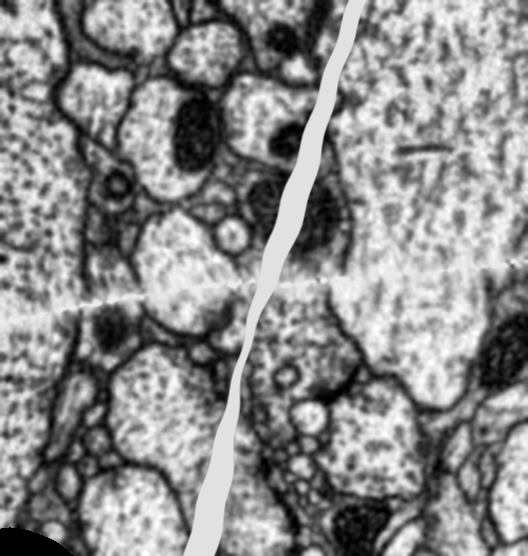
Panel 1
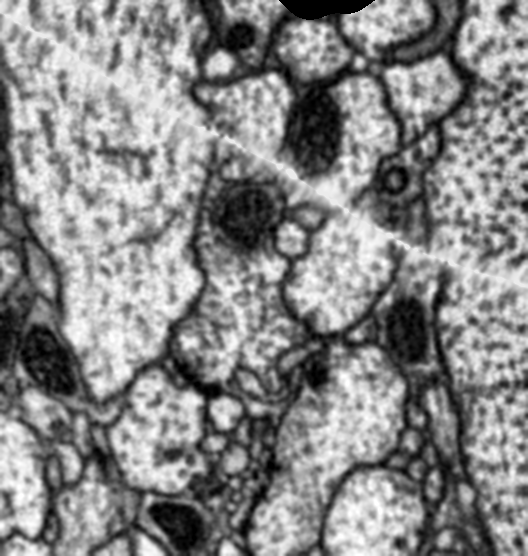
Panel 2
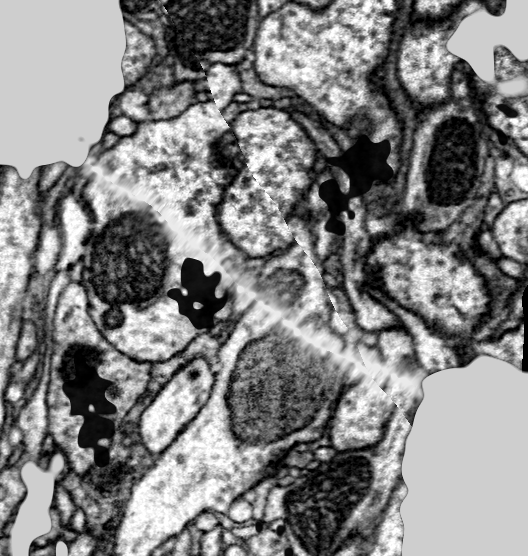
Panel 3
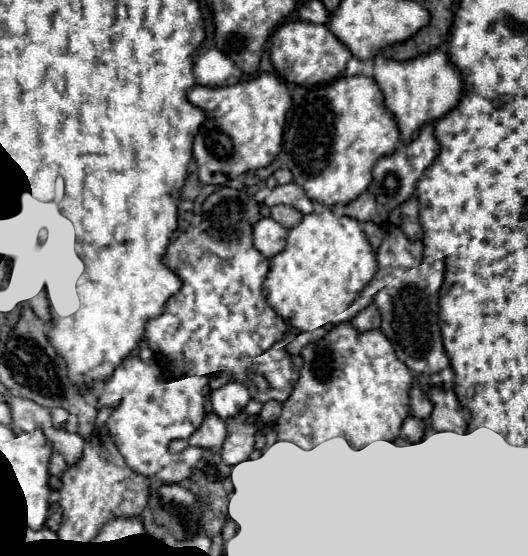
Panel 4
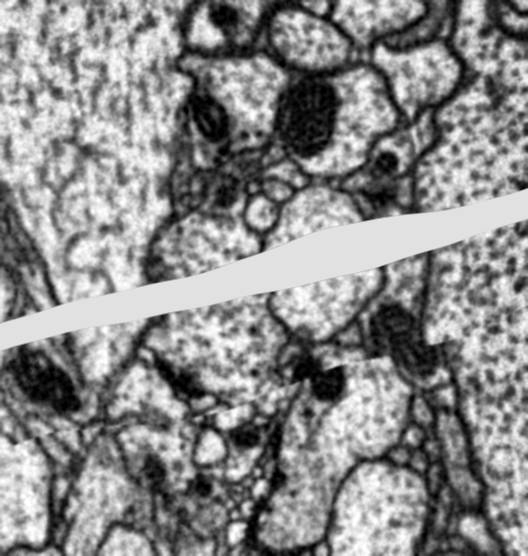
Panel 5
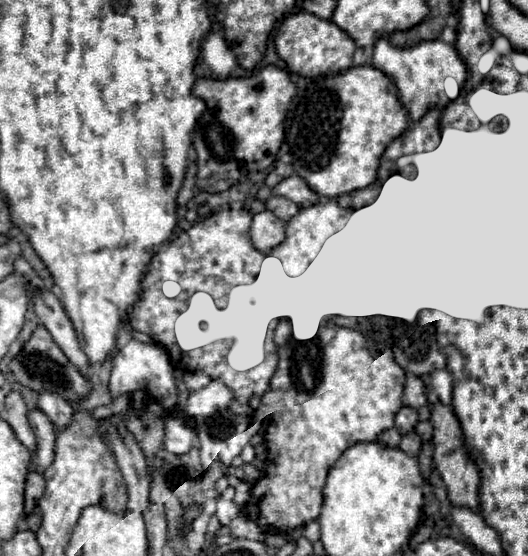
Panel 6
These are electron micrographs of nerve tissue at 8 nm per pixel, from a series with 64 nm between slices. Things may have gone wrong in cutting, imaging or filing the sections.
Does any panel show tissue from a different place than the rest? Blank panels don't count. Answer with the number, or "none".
3

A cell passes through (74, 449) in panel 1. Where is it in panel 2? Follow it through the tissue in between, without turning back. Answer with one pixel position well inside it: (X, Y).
(429, 452)

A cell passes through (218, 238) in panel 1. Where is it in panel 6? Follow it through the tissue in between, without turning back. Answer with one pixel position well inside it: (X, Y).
(268, 230)

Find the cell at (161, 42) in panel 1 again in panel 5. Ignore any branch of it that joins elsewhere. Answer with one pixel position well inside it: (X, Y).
(366, 12)

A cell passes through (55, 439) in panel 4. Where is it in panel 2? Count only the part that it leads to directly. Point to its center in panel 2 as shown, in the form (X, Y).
(72, 462)

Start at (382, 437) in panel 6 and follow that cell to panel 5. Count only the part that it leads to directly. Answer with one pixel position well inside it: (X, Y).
(399, 456)

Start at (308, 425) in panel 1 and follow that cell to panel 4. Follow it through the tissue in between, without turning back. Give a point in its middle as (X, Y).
(227, 401)

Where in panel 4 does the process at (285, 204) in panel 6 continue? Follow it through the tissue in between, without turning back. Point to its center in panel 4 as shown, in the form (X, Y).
(286, 216)

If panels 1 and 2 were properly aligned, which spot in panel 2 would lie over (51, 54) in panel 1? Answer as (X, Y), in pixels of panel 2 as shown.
(468, 54)

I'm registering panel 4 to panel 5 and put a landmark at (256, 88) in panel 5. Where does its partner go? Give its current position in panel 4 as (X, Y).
(260, 108)

